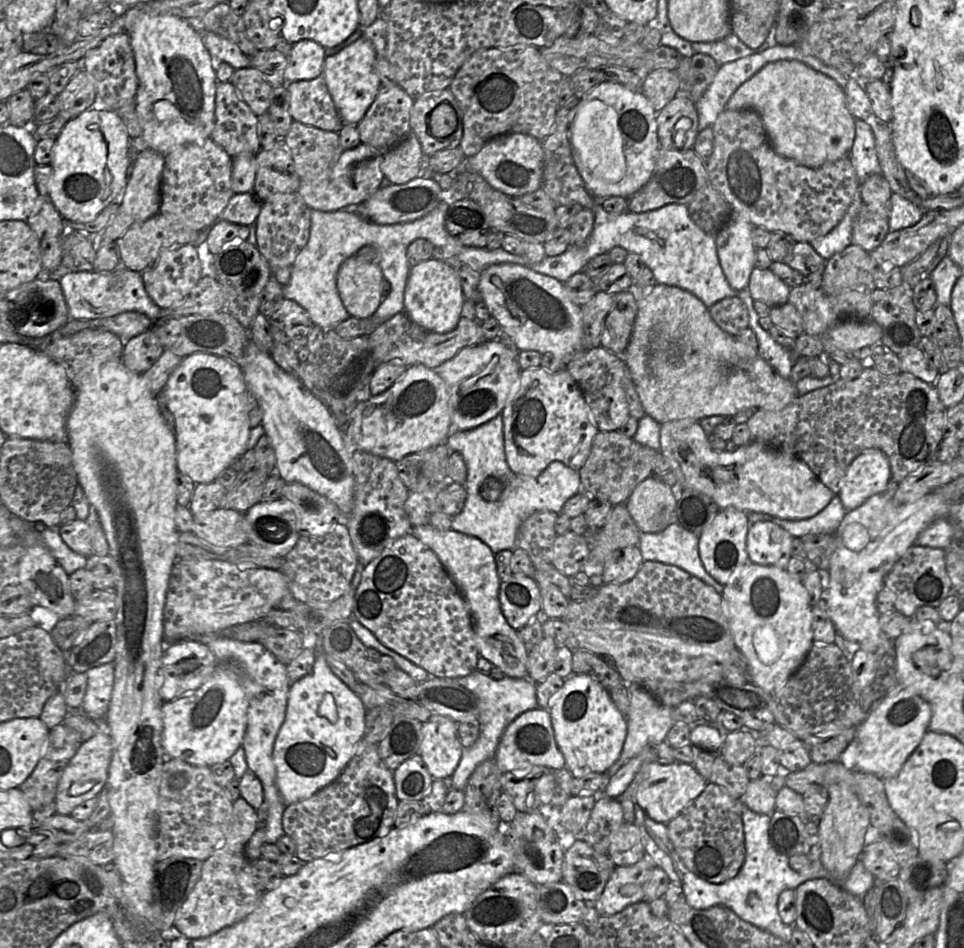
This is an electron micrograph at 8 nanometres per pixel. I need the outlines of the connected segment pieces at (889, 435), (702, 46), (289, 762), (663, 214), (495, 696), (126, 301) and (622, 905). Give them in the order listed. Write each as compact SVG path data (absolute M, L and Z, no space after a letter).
M864 363L863 371L857 378L838 379L829 386L798 395L789 405L778 411L755 410L746 423L752 441L794 454L837 495L847 468L866 449L878 448L886 454L891 468L891 480L897 483L931 462L944 436L946 409L938 396L935 383L924 382L910 373L885 376L873 364Z
M773 26L765 42L757 48L749 48L735 34L730 33L718 41L692 42L695 53L707 54L720 66L749 55L760 53L765 49L777 45L773 38Z
M317 652L312 671L289 687L285 719L273 746L276 786L286 806L311 797L340 775L363 739L366 711L361 698L332 672L324 656Z
M596 203L594 214L593 230L584 246L570 246L557 256L546 256L542 261L531 264L530 268L564 283L573 274L582 271L584 266L593 257L602 253L608 253L613 247L620 246L629 253L638 255L653 272L658 284L677 286L687 290L700 299L708 309L721 299L730 297L738 297L743 302L750 304L752 296L747 288L735 290L729 285L719 262L715 235L708 234L694 223L689 215L687 205L672 203L643 213L626 212L623 214L613 214L605 211L599 203Z
M475 670L471 674L455 678L455 680L475 695L479 710L479 737L471 747L463 749L459 764L451 776L451 788L464 790L474 770L483 762L495 758L499 741L506 728L522 713L537 709L538 704L536 684L528 678L505 677L503 680L496 681L488 674Z
M119 266L111 272L73 272L59 280L70 320L93 320L116 316L125 312L144 314L152 321L162 317L162 309L148 296L142 273Z
M647 858L633 866L615 867L602 894L595 902L584 902L594 907L600 917L615 915L644 900L644 888L655 866Z

